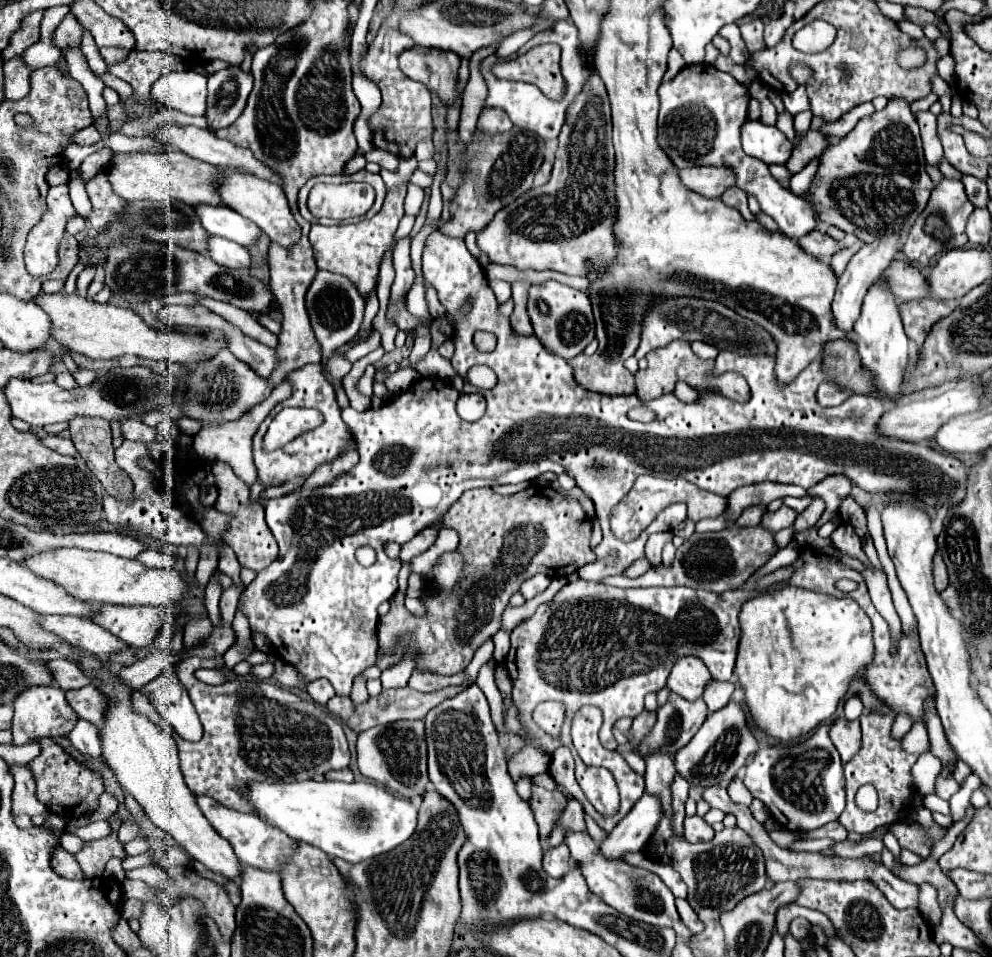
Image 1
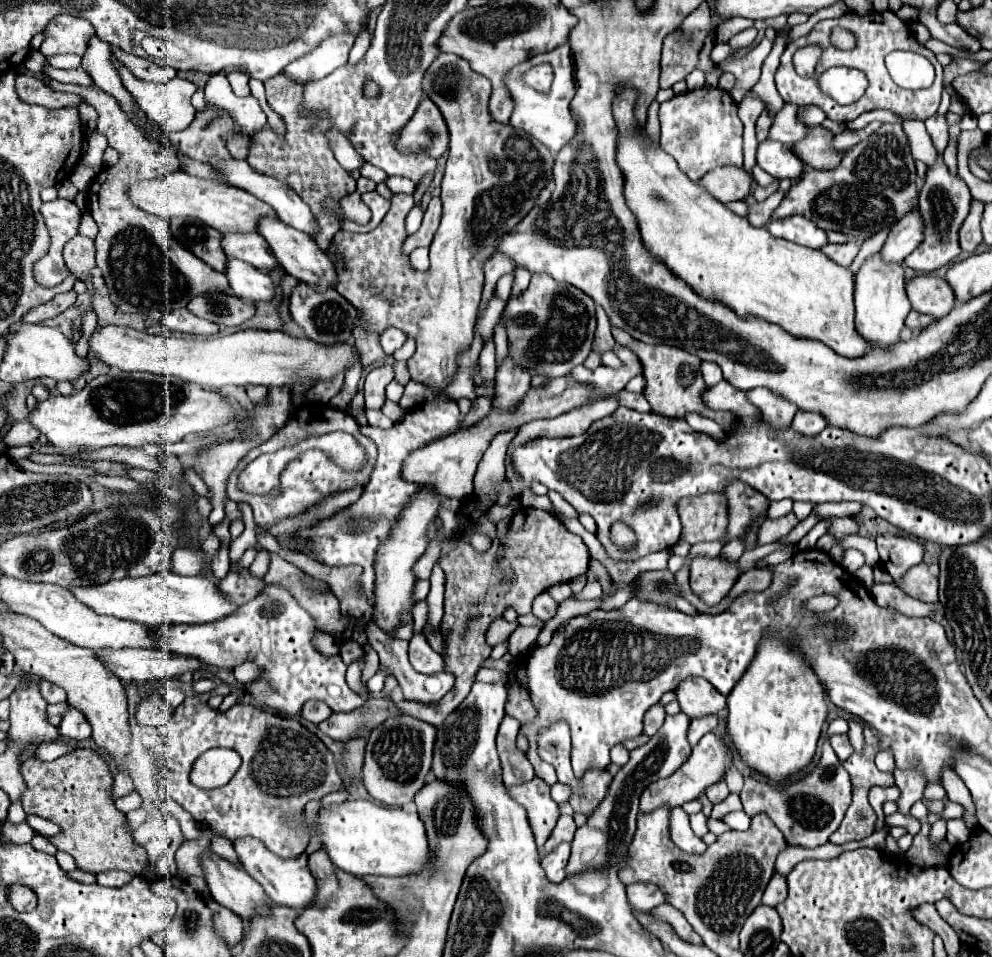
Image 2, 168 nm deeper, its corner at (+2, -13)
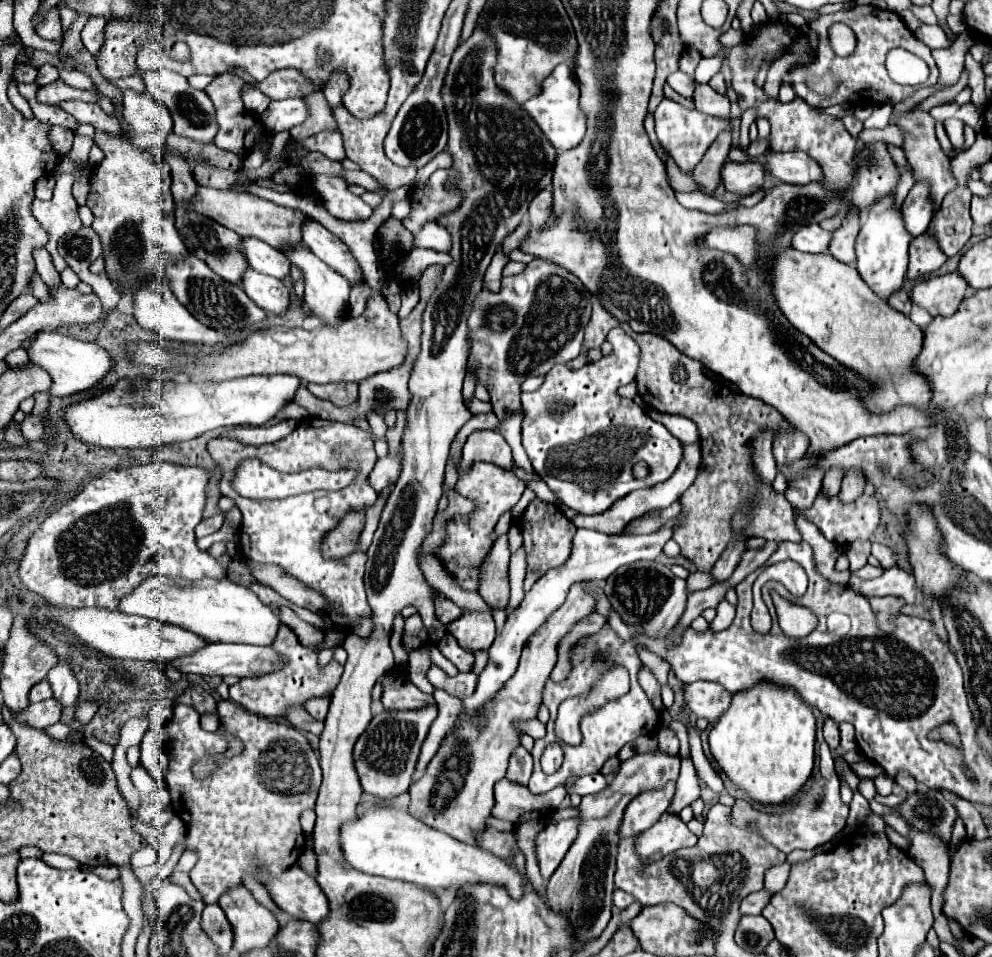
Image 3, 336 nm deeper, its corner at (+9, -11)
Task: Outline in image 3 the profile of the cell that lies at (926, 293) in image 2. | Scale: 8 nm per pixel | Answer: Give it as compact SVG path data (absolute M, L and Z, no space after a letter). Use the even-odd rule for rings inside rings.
M952 272L918 282L912 290L912 302L928 310L932 316L952 316L966 292L968 284L964 278L958 272Z

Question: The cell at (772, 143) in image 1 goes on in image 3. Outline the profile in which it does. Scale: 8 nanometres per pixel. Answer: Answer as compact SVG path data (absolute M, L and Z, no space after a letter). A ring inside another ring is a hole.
M766 152L764 156L766 170L786 182L786 184L810 184L810 182L824 182L824 174L820 166L804 152Z

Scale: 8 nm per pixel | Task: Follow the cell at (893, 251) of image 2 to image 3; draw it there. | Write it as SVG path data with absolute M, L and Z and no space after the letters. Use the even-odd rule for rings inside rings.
M926 182L912 186L910 194L906 196L902 204L902 218L904 218L904 226L908 234L914 238L928 230L928 224L932 220L932 200L928 196Z

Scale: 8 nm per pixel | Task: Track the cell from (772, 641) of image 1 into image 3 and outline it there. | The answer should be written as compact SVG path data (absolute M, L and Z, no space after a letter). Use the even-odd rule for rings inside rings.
M758 682L732 696L730 708L710 730L710 750L728 778L752 800L782 804L802 788L814 768L814 738L816 718L796 690Z

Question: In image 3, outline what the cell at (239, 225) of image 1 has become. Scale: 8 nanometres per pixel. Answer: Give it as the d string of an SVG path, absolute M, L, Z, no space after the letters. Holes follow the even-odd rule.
M242 238L240 252L246 256L250 268L260 274L268 274L282 280L290 272L290 262L284 258L284 254L256 238Z

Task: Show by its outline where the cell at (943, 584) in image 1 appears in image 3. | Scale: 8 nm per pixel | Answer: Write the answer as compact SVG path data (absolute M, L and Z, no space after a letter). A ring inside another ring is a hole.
M898 566L884 570L884 574L874 580L862 580L858 576L852 576L848 586L862 596L900 596L906 600L906 604L914 604L918 596L914 574Z

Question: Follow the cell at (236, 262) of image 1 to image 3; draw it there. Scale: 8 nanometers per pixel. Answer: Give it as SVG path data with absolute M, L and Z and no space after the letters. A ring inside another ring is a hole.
M248 268L242 276L240 288L248 294L248 298L258 304L262 310L272 314L286 312L290 304L290 292L282 284L282 280L276 280L272 276L264 276L252 268Z

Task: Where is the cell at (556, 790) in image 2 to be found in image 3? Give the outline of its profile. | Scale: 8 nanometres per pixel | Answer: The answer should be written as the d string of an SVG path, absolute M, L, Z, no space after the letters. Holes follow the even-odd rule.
M590 774L590 776L576 778L576 782L568 788L568 794L574 792L574 794L580 794L580 796L586 796L586 794L596 794L604 788L606 788L604 776L602 774Z

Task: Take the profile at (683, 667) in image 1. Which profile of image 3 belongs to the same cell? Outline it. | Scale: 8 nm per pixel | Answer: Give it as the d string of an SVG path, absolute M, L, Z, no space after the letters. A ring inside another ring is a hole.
M692 682L684 686L684 706L696 716L716 722L730 706L732 694L716 682Z

